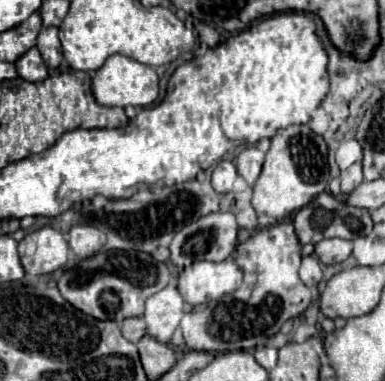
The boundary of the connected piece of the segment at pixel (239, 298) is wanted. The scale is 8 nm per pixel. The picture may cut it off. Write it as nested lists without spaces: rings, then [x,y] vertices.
[[[280,222],[258,230],[246,242],[238,244],[236,264],[242,266],[244,272],[242,286],[222,300],[212,300],[184,314],[180,328],[184,332],[186,346],[190,350],[204,352],[254,350],[260,340],[280,332],[286,320],[300,316],[312,302],[312,290],[302,284],[298,276],[300,260],[302,246],[292,222]]]

